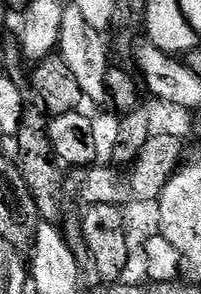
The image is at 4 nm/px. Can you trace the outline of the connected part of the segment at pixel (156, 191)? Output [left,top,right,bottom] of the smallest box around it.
[69,135,184,206]

